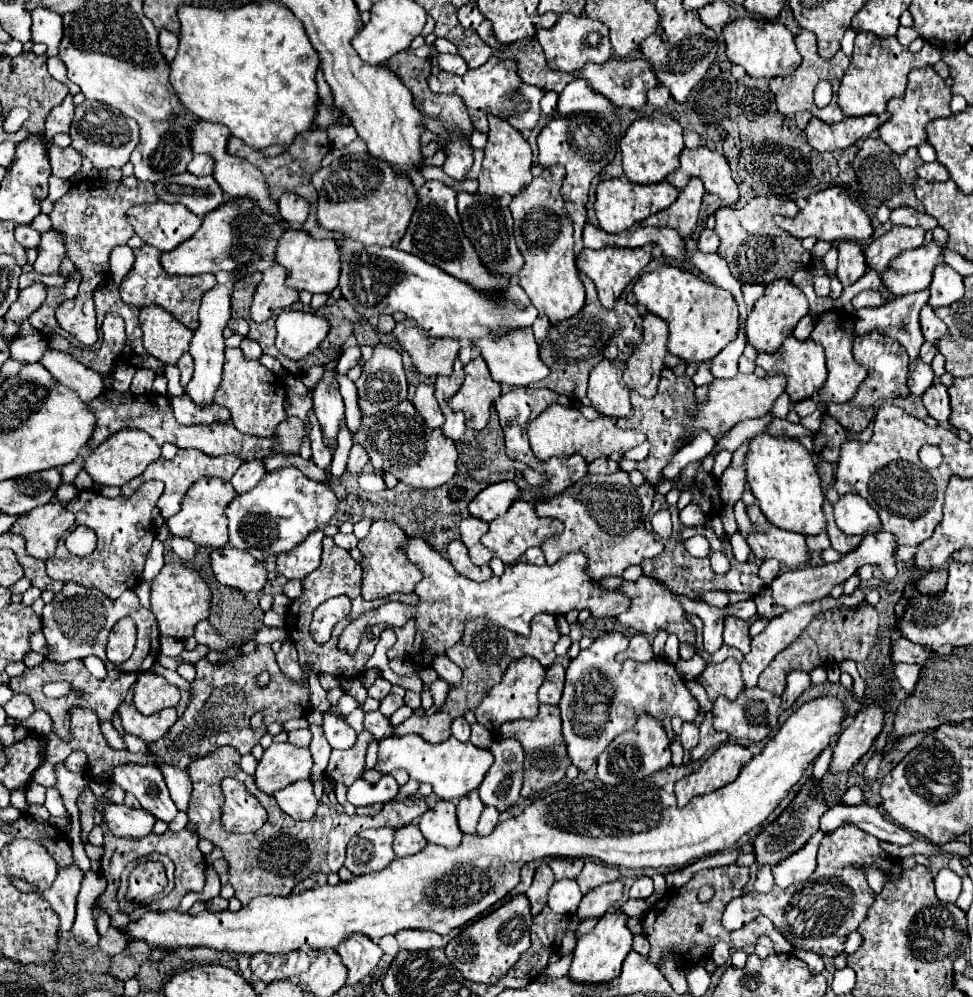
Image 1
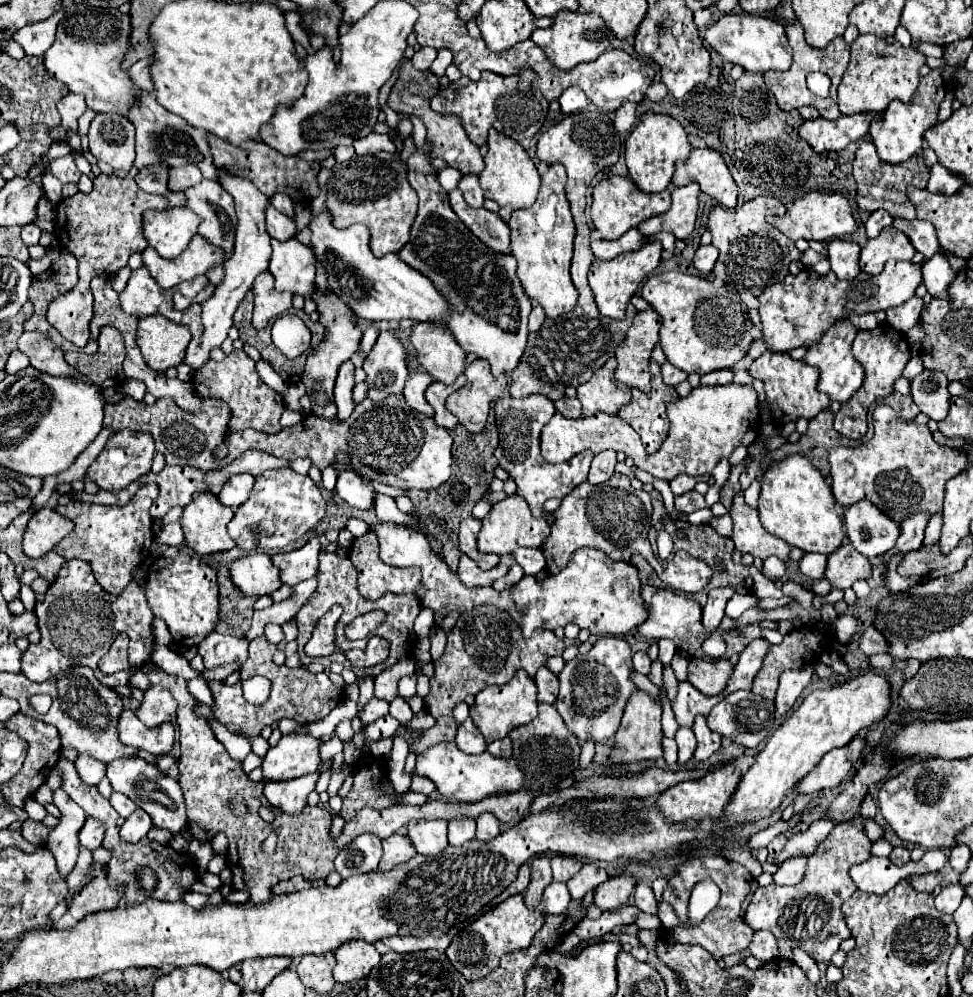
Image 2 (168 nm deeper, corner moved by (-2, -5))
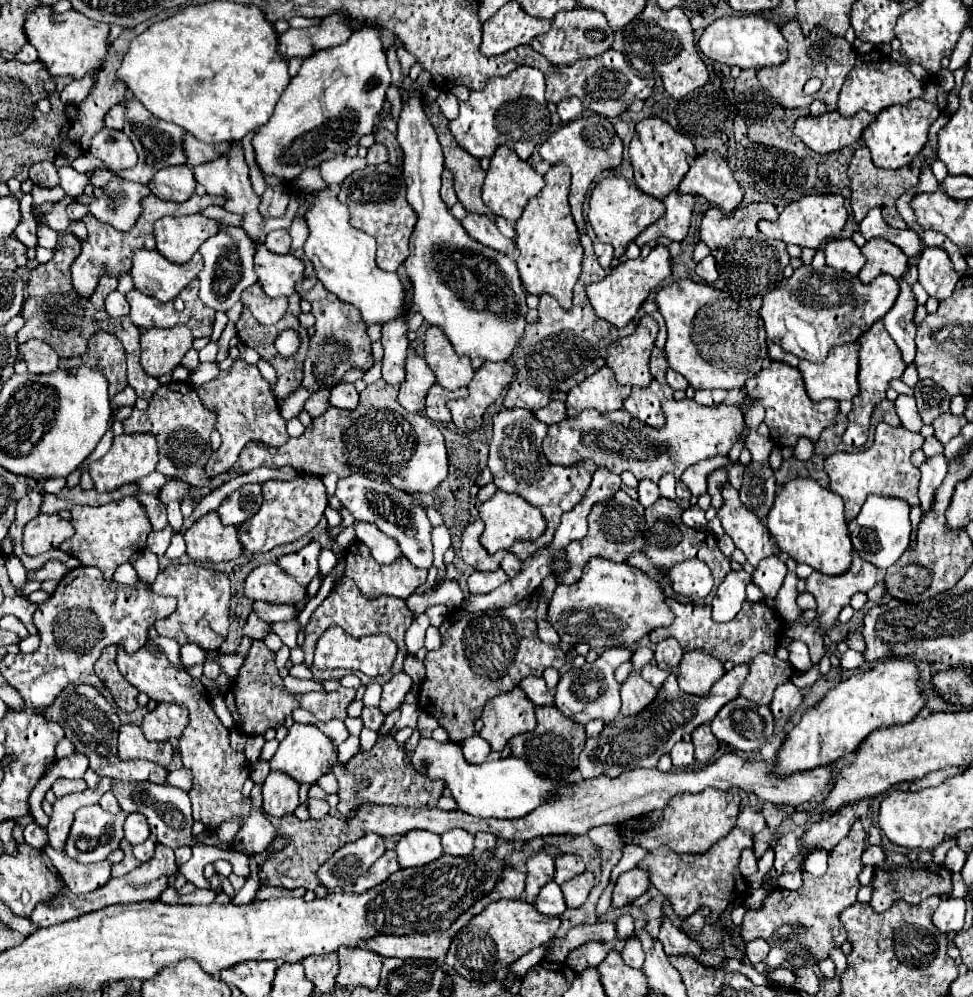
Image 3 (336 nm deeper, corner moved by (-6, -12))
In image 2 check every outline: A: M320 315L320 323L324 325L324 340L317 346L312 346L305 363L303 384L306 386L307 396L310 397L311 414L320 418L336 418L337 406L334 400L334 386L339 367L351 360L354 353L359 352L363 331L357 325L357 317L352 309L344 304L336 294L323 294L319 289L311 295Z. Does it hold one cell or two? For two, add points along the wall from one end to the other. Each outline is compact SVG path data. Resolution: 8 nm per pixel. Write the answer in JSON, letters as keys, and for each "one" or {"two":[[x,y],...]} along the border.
{"A":"one"}

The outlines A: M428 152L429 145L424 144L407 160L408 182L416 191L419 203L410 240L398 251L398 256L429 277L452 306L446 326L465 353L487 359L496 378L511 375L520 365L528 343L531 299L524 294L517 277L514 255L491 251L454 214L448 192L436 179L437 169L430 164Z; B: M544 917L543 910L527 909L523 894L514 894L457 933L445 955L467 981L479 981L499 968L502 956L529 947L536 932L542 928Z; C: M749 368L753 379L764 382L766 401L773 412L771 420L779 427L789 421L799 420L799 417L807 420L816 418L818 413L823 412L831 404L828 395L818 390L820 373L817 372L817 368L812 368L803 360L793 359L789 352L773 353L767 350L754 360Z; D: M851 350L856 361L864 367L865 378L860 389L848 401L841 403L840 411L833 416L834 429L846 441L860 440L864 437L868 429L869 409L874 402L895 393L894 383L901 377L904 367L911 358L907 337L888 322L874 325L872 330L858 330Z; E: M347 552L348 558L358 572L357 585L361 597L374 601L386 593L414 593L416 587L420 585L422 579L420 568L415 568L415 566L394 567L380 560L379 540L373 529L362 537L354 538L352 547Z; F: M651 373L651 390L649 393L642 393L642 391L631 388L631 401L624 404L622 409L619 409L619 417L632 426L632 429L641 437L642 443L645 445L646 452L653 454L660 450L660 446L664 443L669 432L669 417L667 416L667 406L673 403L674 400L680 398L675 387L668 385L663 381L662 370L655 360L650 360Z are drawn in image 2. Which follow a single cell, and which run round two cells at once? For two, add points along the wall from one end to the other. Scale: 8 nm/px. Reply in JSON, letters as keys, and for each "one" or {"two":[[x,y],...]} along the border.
{"A":"one","B":"one","C":"one","D":"one","E":"one","F":"one"}

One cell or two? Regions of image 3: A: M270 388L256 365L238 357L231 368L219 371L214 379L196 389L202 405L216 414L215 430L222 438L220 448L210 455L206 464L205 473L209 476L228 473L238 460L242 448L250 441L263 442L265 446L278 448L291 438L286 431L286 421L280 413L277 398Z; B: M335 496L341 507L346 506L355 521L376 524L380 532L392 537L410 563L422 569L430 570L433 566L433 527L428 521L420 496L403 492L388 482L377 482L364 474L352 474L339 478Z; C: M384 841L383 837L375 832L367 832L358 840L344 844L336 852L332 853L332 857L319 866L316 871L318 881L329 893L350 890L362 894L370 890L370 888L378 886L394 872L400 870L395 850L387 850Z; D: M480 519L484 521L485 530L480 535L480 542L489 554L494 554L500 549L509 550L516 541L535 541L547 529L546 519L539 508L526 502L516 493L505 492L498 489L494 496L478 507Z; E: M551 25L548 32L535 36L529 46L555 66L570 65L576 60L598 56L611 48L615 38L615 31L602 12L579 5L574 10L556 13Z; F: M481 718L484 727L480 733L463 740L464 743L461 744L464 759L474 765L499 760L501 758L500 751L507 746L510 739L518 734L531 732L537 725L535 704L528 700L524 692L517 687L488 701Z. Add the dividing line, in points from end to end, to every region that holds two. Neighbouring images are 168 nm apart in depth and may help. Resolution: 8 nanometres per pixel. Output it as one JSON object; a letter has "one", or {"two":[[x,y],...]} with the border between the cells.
{"A":"one","B":"one","C":{"two":[[386,849],[350,886],[350,889]]},"D":"one","E":"one","F":{"two":[[477,734],[493,749],[499,751]]}}

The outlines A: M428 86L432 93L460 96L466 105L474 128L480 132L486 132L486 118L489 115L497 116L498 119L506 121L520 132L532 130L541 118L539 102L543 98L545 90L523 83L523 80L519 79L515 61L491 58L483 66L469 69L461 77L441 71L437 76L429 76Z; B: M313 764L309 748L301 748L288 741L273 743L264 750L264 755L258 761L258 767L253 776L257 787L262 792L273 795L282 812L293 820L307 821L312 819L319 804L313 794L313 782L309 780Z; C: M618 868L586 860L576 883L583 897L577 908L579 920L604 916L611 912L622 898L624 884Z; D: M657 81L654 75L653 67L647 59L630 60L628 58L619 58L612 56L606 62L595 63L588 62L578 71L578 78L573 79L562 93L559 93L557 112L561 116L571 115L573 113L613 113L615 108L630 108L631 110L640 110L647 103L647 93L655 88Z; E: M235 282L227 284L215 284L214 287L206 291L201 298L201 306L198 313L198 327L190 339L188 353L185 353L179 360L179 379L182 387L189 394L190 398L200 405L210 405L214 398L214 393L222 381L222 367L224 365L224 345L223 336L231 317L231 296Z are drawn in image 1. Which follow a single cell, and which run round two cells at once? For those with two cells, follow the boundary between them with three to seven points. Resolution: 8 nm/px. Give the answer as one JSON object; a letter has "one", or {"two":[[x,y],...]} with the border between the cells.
{"A":"one","B":{"two":[[308,778],[298,779],[279,788],[272,794]]},"C":{"two":[[619,879],[602,883],[583,895]]},"D":{"two":[[578,78],[582,77],[585,79],[596,92],[605,97],[615,107]]},"E":{"two":[[188,352],[193,361],[193,372],[185,387]]}}

